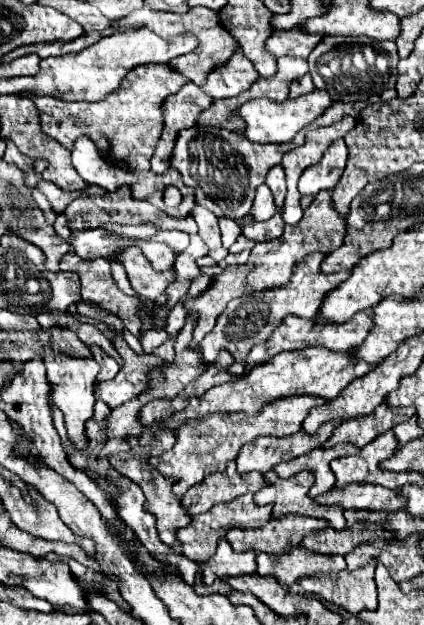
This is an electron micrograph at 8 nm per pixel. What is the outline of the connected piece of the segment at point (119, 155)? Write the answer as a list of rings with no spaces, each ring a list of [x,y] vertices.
[[[152,63],[144,67],[134,67],[124,77],[124,83],[120,83],[118,91],[112,91],[106,99],[96,103],[86,103],[86,101],[68,103],[52,95],[30,95],[30,93],[22,95],[30,97],[36,103],[42,121],[42,131],[48,133],[52,139],[56,139],[66,149],[72,149],[72,143],[80,135],[88,135],[96,143],[98,151],[106,153],[110,149],[112,153],[110,163],[116,161],[118,167],[130,171],[142,171],[150,169],[150,159],[154,155],[156,141],[160,139],[160,133],[164,129],[164,115],[162,115],[164,99],[176,95],[186,83],[188,79],[168,63],[158,63],[158,65]]]

